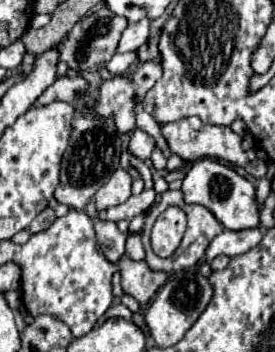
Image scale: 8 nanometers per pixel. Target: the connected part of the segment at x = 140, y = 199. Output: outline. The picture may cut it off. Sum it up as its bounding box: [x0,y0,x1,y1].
[98,189,156,221]

